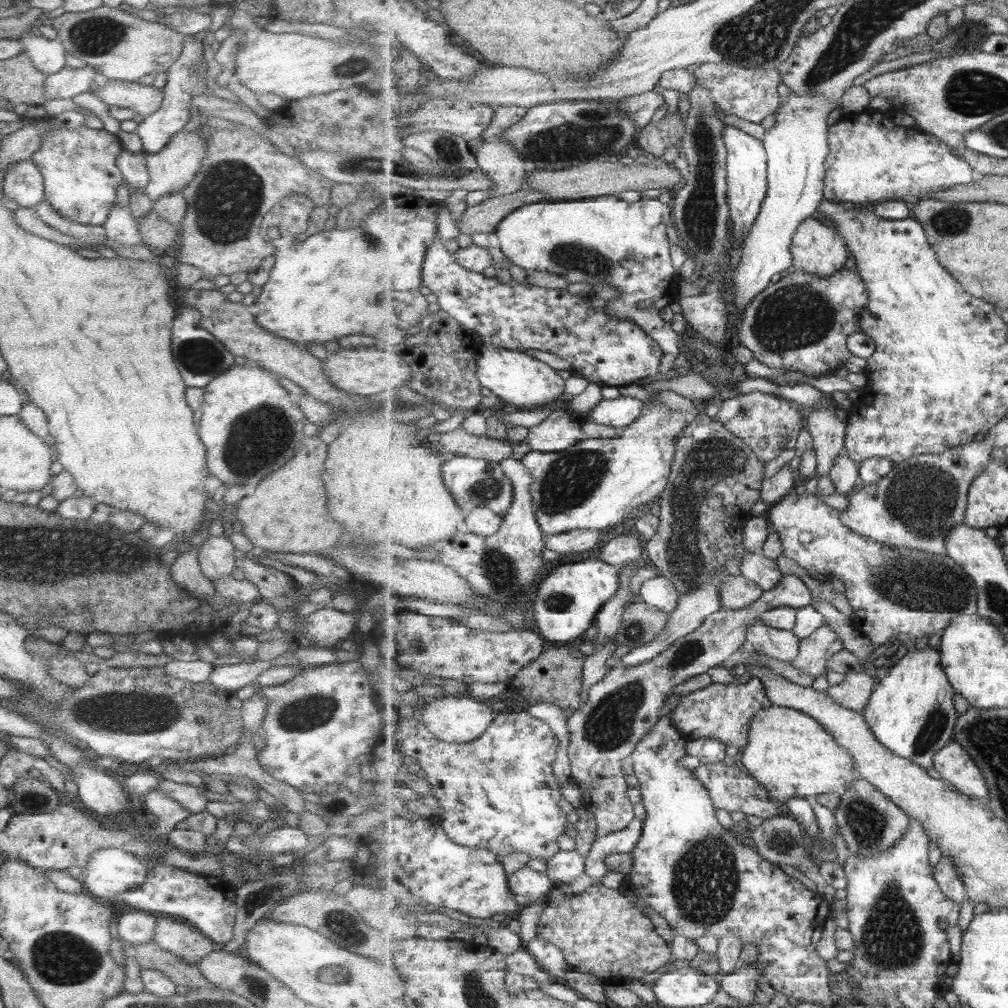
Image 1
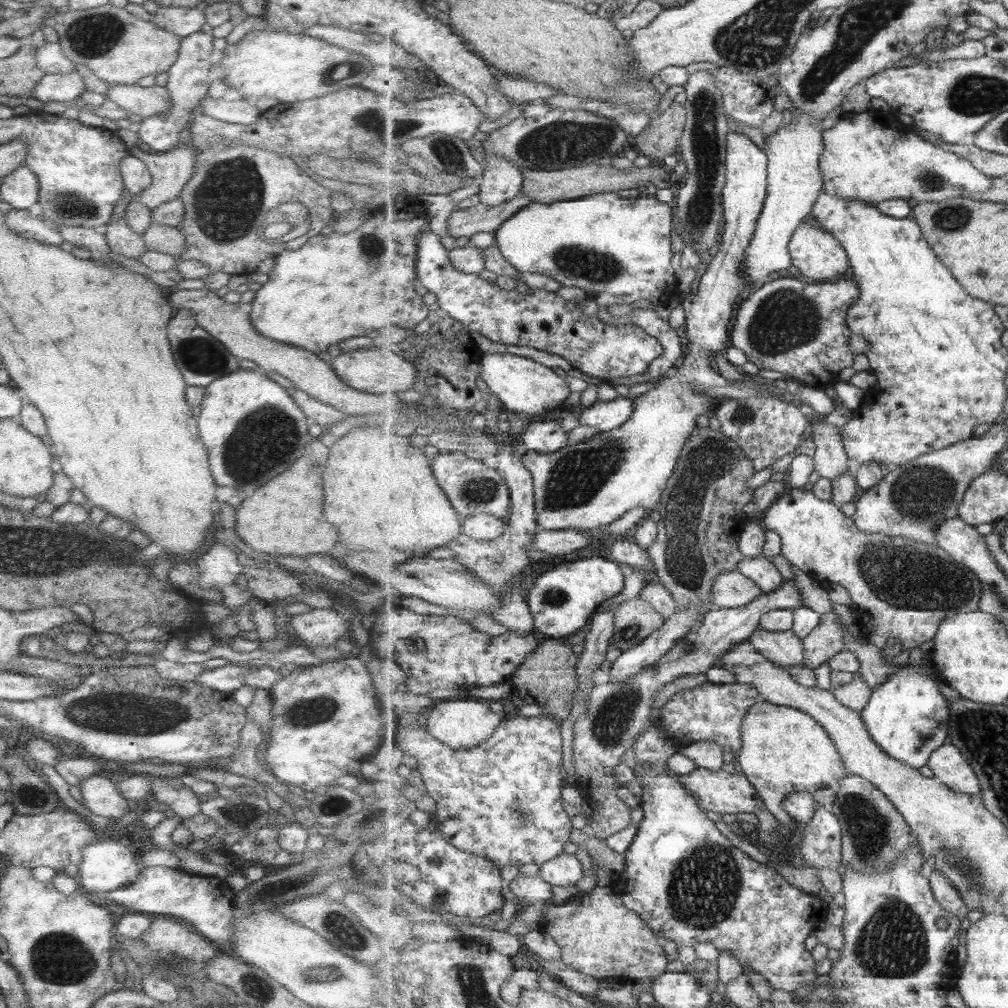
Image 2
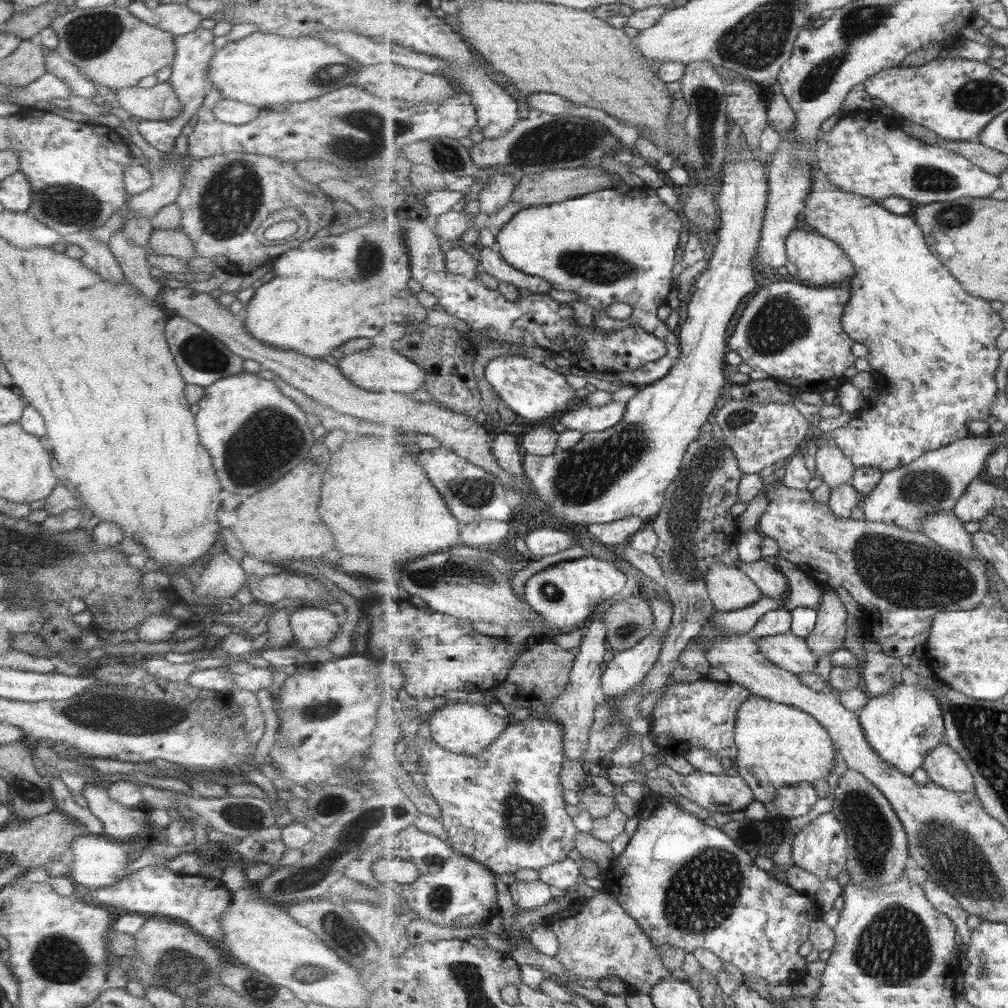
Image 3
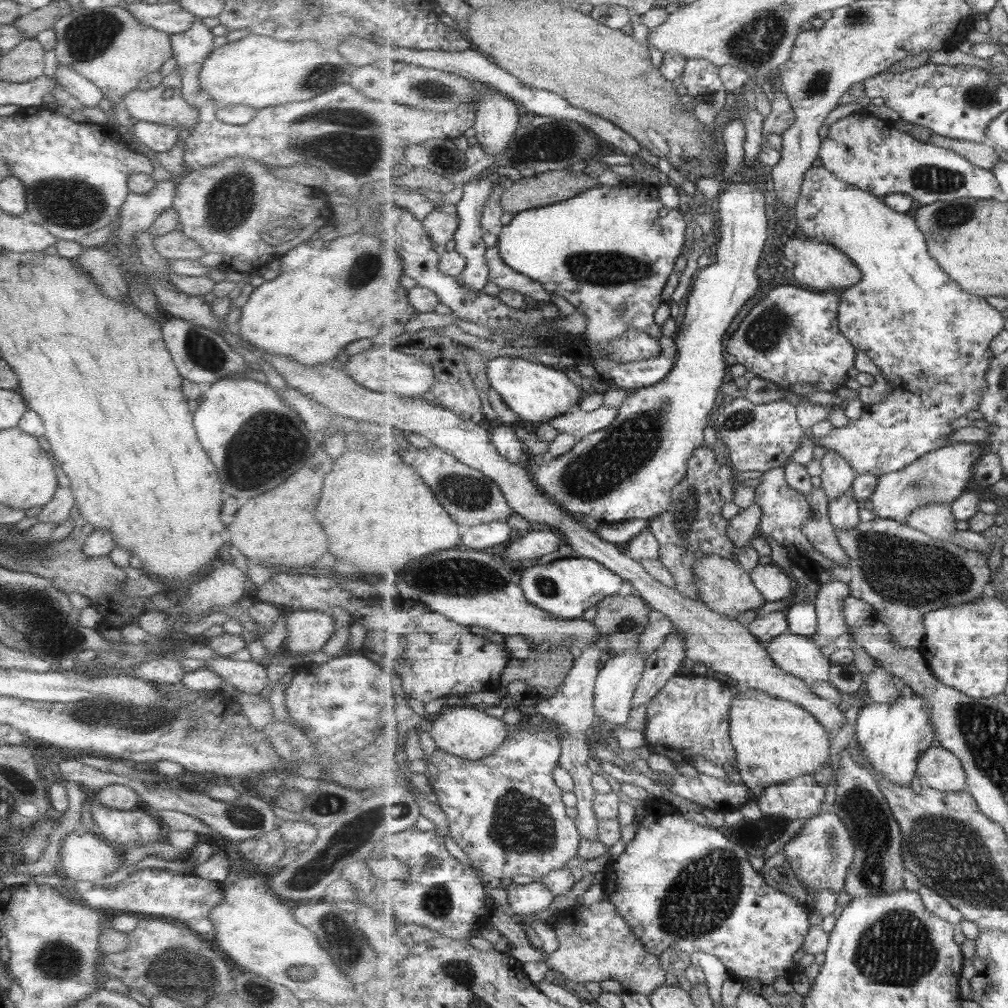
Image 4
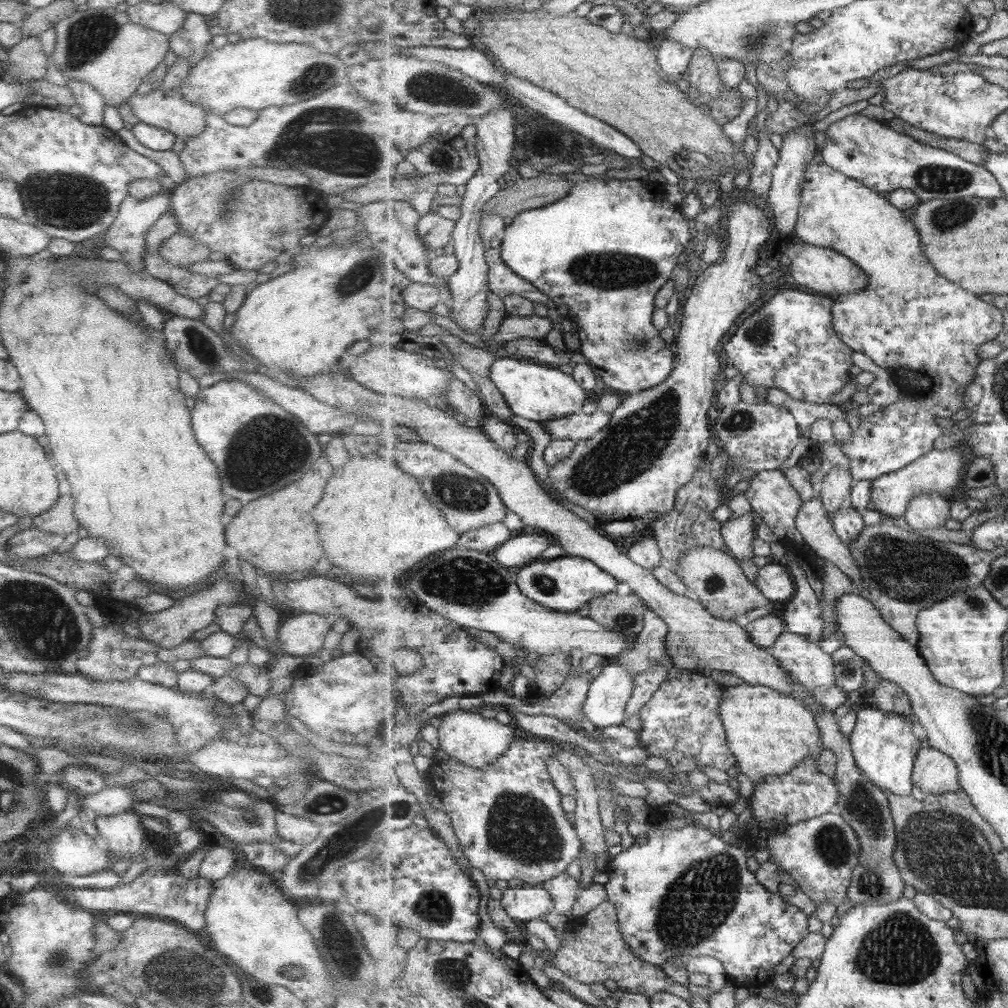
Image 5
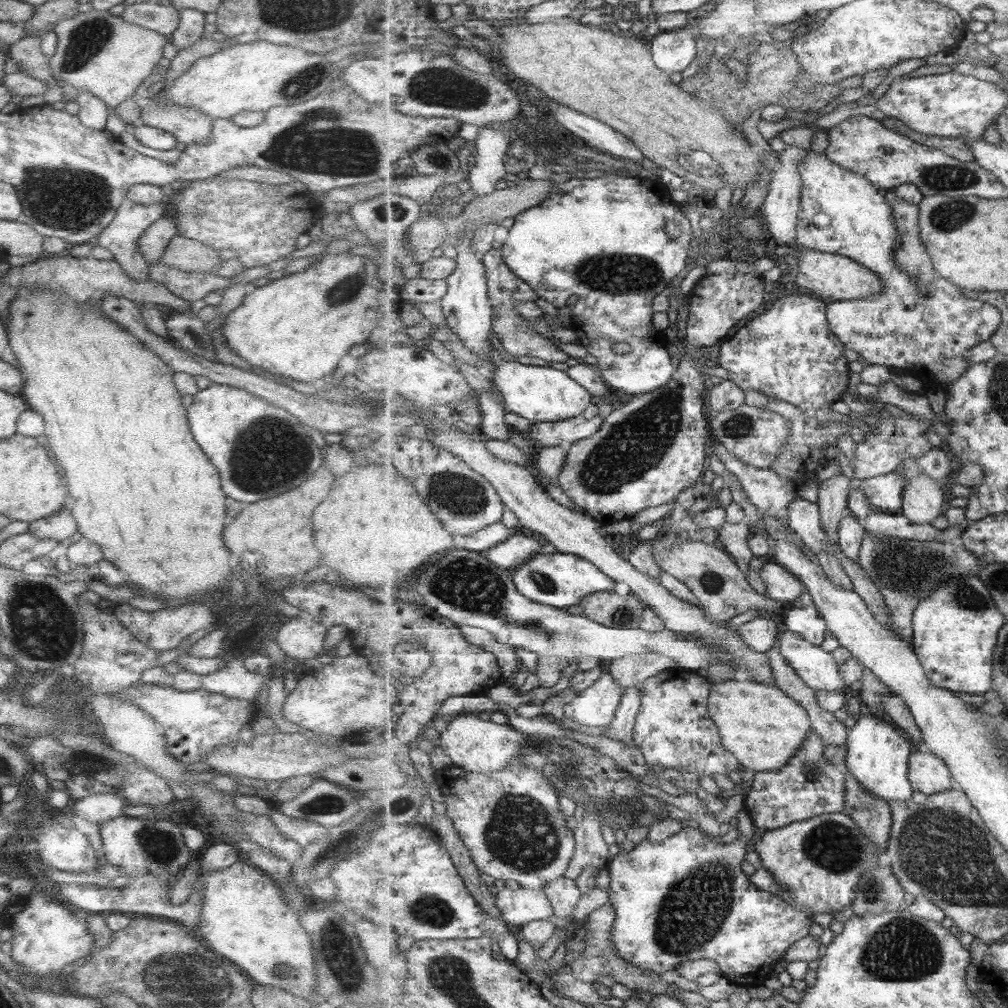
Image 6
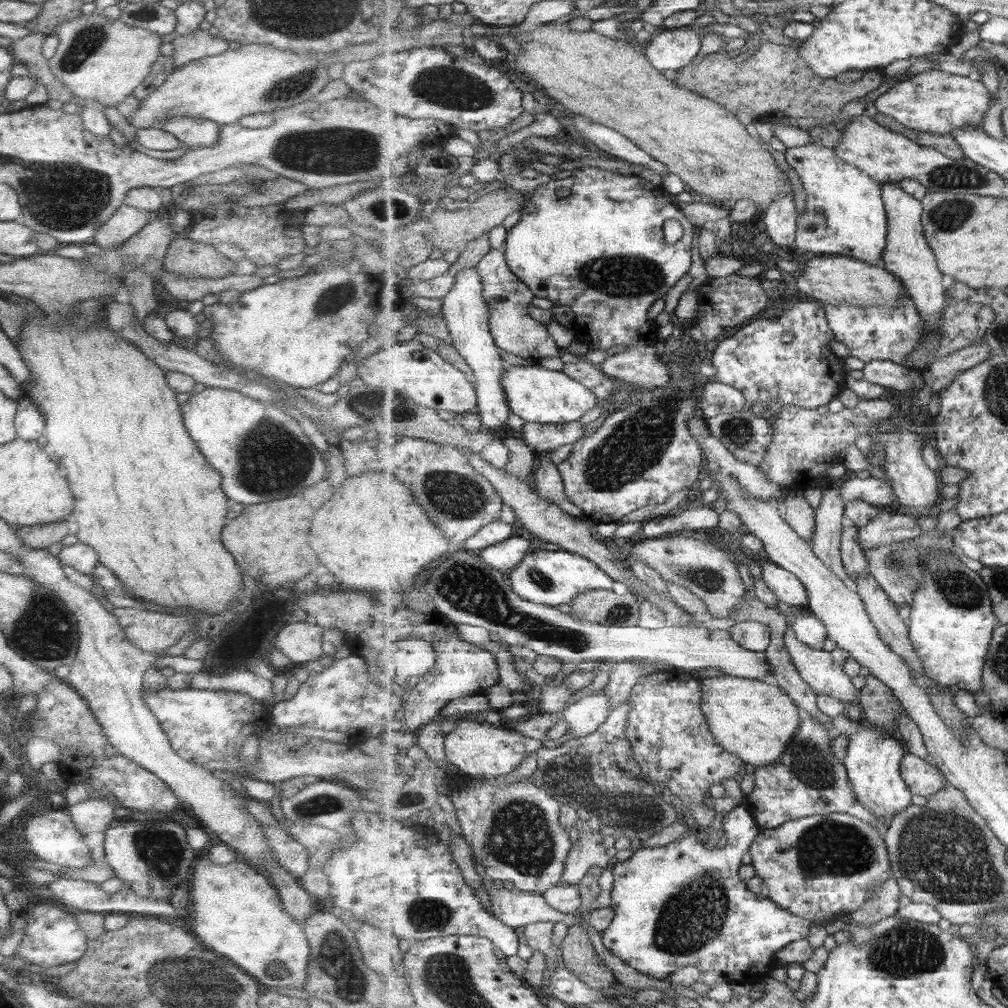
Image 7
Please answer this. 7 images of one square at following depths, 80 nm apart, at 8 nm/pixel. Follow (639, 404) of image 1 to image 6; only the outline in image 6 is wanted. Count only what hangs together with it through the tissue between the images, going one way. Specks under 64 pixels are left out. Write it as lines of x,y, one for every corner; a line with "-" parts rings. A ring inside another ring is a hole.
583,415
576,419
557,421
556,423
532,423
530,437
537,442
537,448
555,447
564,442
576,443
578,440
593,436
603,424
604,419
597,415
589,420

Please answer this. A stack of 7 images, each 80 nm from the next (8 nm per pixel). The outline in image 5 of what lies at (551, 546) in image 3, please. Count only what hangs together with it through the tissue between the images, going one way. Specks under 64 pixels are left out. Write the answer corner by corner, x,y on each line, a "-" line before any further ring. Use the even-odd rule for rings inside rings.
519,534
495,549
493,555
506,567
522,568
540,560
547,547
555,543
554,538
546,534

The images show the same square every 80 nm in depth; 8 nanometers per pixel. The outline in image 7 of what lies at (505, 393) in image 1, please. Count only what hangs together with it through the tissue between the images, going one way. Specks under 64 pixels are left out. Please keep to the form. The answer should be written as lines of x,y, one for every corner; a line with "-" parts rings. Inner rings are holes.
534,363
529,366
511,365
502,376
508,403
514,414
525,422
565,424
576,422
597,407
597,395
568,373
553,371

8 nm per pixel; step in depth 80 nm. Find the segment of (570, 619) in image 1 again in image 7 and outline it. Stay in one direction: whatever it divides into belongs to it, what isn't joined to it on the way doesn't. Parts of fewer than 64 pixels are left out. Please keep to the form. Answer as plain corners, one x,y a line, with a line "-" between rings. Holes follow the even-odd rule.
534,548
514,569
509,572
513,591
521,598
547,606
570,605
577,596
589,591
613,590
615,579
598,564
587,557
563,548
558,551

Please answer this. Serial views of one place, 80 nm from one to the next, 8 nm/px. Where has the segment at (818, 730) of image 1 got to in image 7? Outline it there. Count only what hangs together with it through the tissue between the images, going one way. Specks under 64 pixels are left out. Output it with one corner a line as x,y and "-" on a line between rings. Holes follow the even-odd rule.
731,675
701,680
701,708
715,735
729,752
753,767
775,764
797,736
802,716
800,705
779,685

